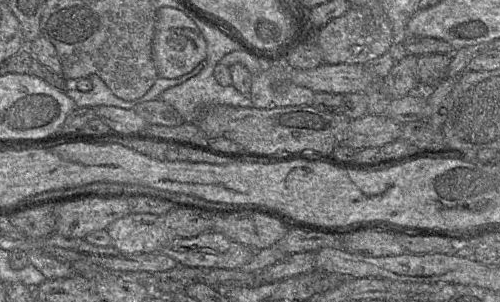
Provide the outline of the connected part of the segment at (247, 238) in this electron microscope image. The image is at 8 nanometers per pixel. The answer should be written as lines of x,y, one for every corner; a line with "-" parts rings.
254,212
214,215
213,230
255,251
276,245
287,233
279,220

